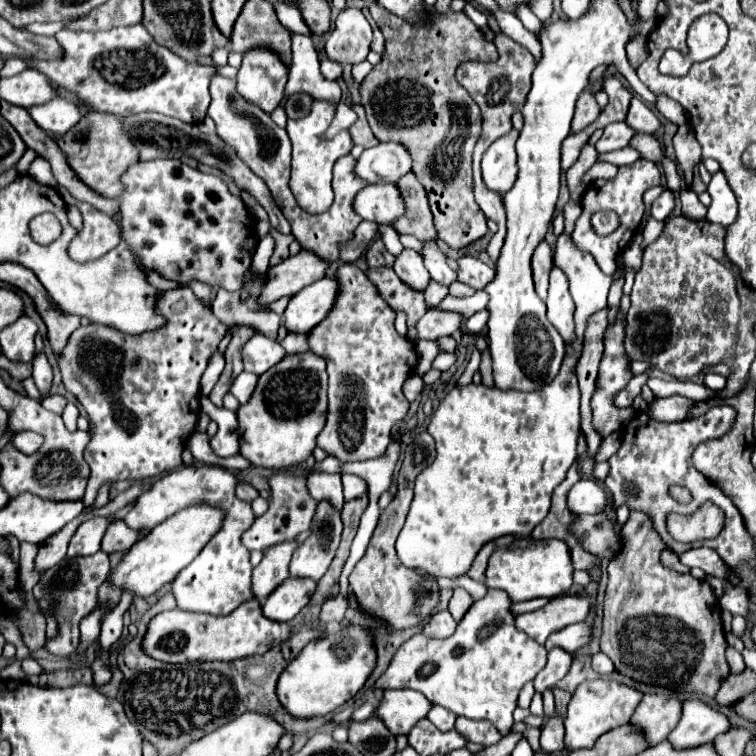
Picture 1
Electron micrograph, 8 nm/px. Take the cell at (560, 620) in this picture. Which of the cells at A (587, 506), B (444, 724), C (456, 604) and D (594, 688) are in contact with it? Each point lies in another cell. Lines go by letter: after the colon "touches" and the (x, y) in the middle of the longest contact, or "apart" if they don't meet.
A: apart
B: apart
C: apart
D: apart

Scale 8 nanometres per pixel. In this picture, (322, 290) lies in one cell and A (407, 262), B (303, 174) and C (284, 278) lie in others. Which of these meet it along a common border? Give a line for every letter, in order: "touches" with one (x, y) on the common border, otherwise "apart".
A: apart
B: apart
C: touches (307, 285)

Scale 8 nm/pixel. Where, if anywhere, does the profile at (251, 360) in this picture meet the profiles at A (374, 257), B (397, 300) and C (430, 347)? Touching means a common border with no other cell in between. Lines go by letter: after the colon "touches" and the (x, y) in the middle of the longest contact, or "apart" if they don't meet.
A: apart
B: apart
C: apart

